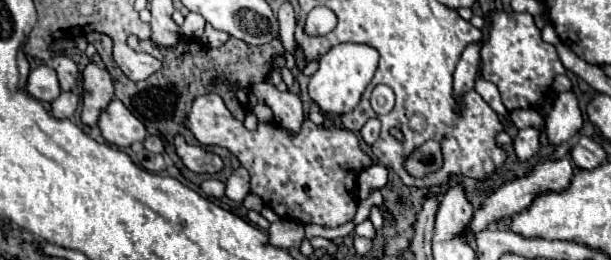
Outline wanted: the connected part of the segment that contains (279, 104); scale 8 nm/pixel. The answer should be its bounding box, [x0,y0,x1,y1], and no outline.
[251,81,305,135]

